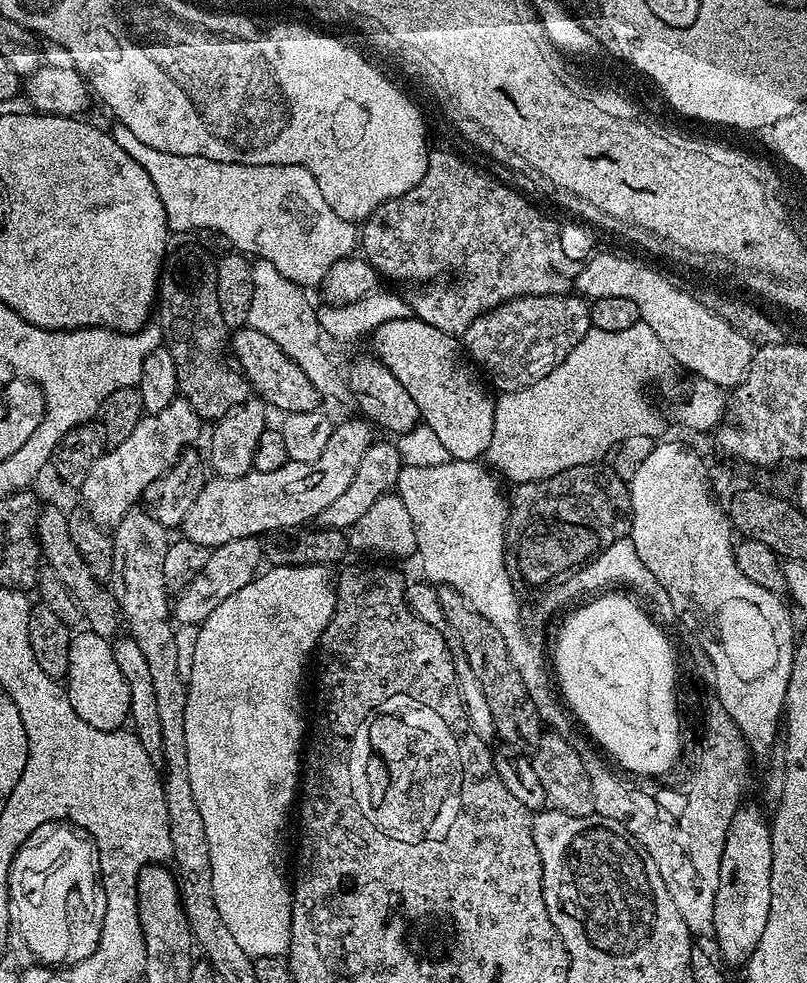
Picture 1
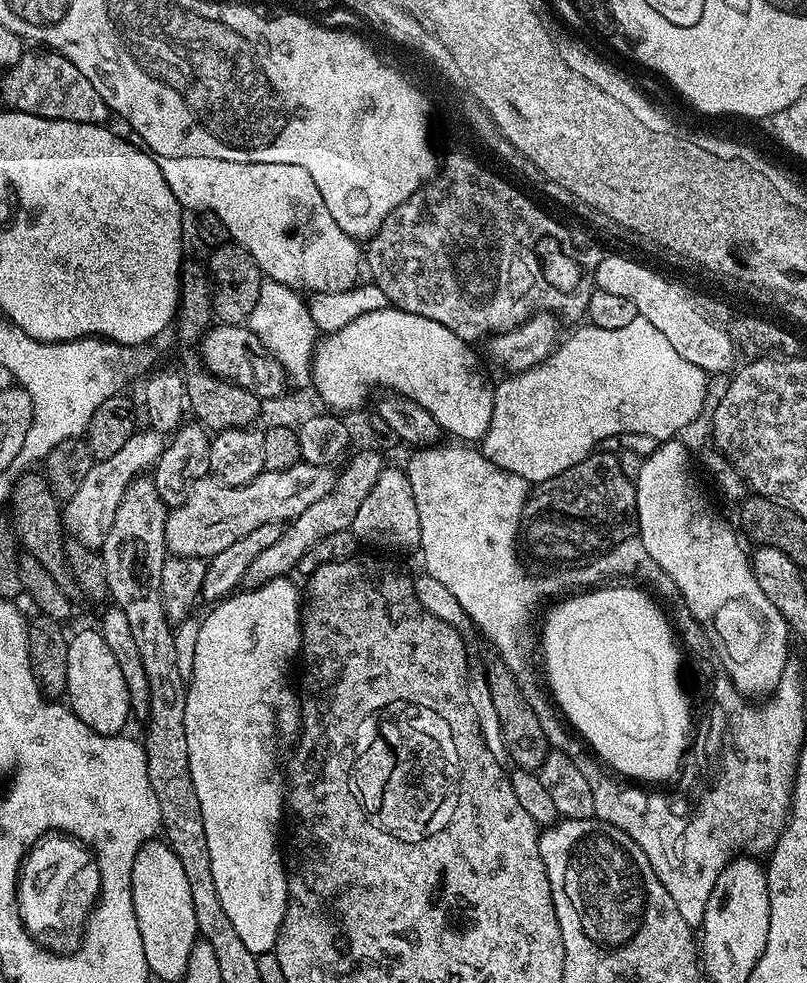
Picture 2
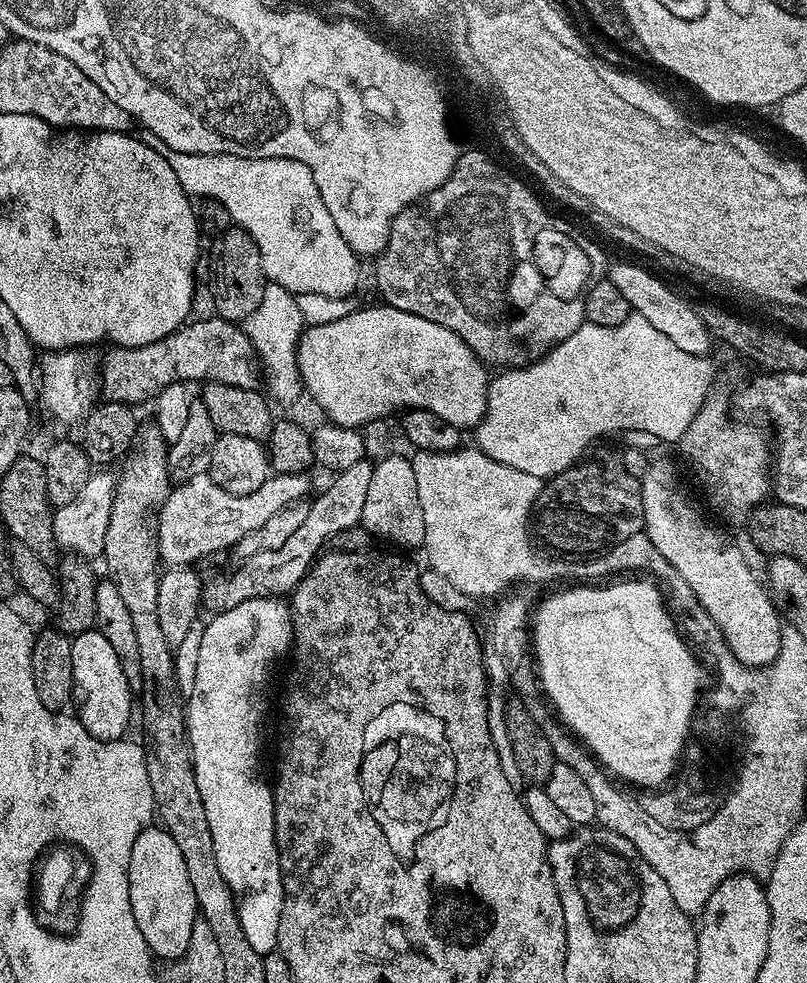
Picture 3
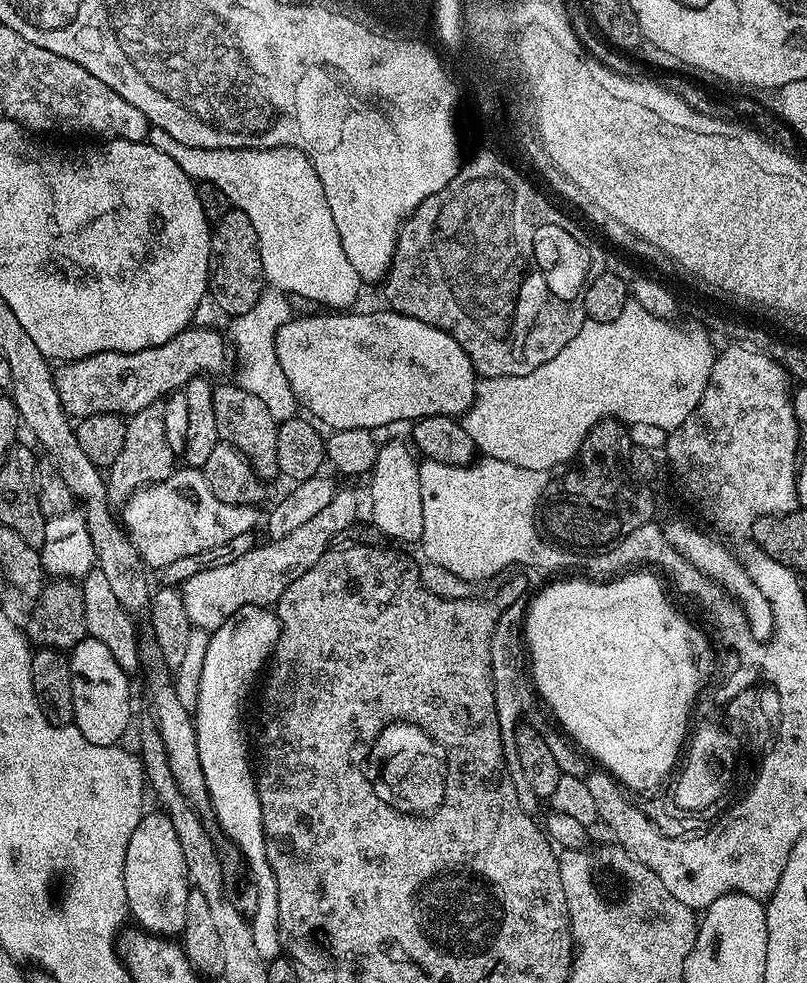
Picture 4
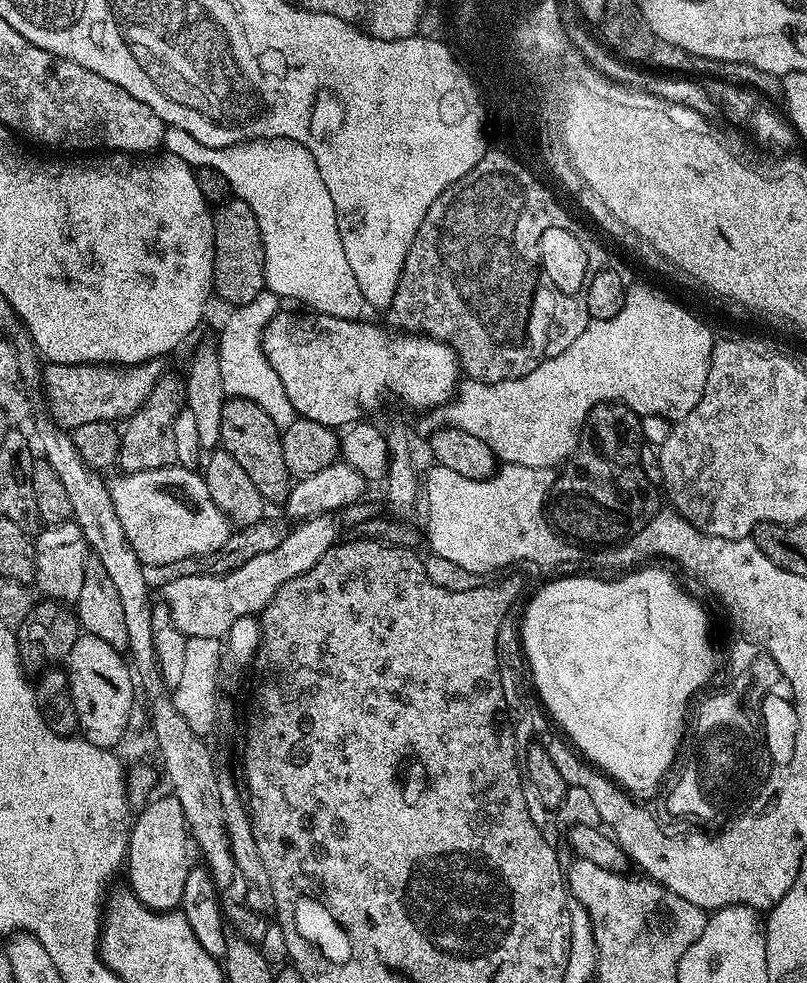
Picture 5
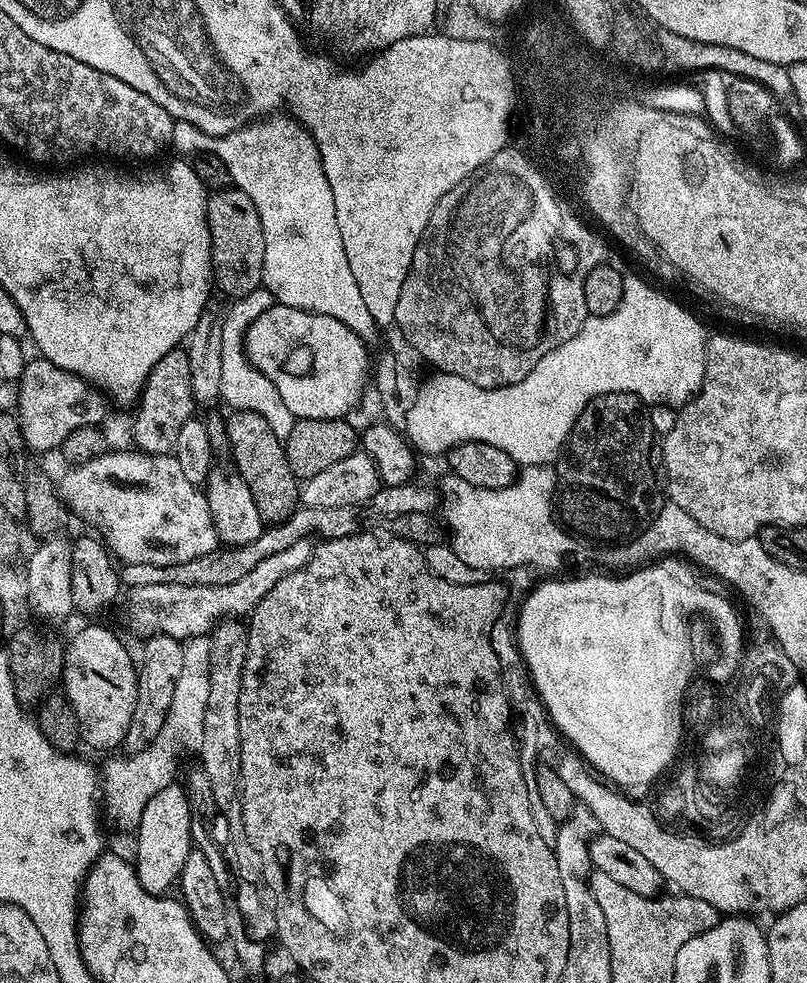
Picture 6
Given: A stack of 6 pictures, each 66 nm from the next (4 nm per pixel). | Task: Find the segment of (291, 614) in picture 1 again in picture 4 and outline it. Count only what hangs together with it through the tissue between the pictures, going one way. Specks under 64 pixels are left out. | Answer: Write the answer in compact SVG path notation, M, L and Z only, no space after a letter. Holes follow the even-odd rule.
M246 606L238 610L222 626L210 633L206 646L206 659L202 664L202 682L198 684L198 702L194 709L194 721L197 734L198 757L202 764L202 772L206 778L206 790L211 800L211 815L216 815L220 828L232 839L232 844L244 855L244 864L252 875L250 884L257 890L257 906L250 914L254 947L266 961L275 960L282 952L280 939L280 923L278 922L278 882L274 878L274 870L270 870L270 862L266 858L266 838L264 837L264 819L262 818L262 802L256 789L257 773L254 764L248 761L248 740L240 733L240 707L256 680L256 675L265 671L272 651L280 640L280 620L271 607L259 608Z

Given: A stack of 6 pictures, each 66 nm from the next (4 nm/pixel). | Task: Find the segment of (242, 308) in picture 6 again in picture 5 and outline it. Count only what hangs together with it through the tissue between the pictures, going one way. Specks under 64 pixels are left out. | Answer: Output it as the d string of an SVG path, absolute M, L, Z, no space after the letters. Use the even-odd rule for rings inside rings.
M267 290L259 292L250 302L235 305L220 328L218 347L225 397L246 398L254 402L254 406L262 406L262 411L274 418L274 426L283 430L290 427L298 417L294 406L290 406L290 398L286 398L286 386L282 386L278 373L274 371L274 366L270 366L264 353L264 331L281 308L281 297Z

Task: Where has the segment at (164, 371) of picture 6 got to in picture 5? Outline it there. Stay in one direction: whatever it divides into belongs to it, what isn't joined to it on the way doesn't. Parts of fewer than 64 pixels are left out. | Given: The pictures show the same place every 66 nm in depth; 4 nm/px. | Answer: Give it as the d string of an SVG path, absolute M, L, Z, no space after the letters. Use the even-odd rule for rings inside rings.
M171 374L161 376L160 381L154 386L154 390L150 390L146 402L142 402L142 406L138 411L129 416L123 425L120 458L118 461L118 468L120 468L119 471L121 473L154 470L155 468L166 468L176 464L178 449L174 443L174 422L185 406L183 379L179 375L177 377L171 376Z

